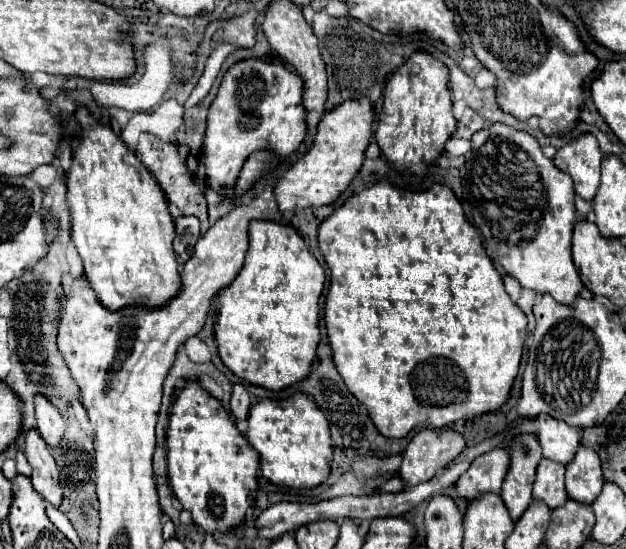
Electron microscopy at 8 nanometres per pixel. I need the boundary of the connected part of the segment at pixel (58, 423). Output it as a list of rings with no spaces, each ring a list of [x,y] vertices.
[[[43,395],[35,397],[35,409],[37,409],[37,431],[39,435],[45,439],[45,443],[49,447],[59,447],[63,433],[65,433],[65,425],[63,419],[57,411],[55,405],[49,403],[49,399],[45,399]]]

